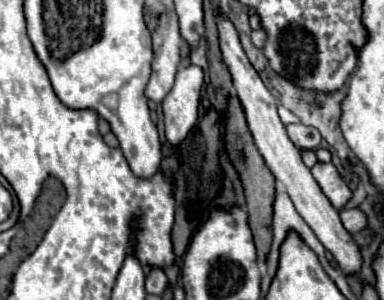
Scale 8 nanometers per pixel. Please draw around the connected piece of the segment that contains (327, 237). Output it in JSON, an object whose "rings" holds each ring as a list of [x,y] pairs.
{"rings":[[[216,16],[218,18],[218,34],[220,34],[220,50],[222,50],[222,58],[224,62],[228,64],[228,70],[230,70],[230,76],[232,76],[232,82],[234,82],[234,88],[236,88],[236,94],[244,106],[244,114],[246,114],[246,124],[250,128],[250,134],[256,142],[256,148],[260,150],[262,158],[266,160],[270,172],[274,174],[274,178],[278,182],[284,184],[288,196],[292,198],[298,214],[306,220],[306,224],[314,230],[314,234],[318,236],[318,240],[324,244],[326,250],[332,252],[334,260],[338,262],[340,270],[344,274],[360,274],[360,268],[362,268],[362,252],[360,252],[360,246],[354,242],[352,234],[342,226],[342,220],[340,220],[340,214],[338,210],[334,210],[334,206],[330,204],[330,200],[324,196],[324,192],[320,190],[318,182],[314,180],[310,168],[302,162],[302,156],[300,156],[300,148],[296,148],[290,138],[286,136],[286,130],[284,130],[284,124],[276,112],[276,104],[278,100],[270,94],[270,90],[264,86],[264,82],[260,80],[258,72],[252,68],[252,64],[248,62],[242,46],[240,46],[240,40],[238,40],[238,34],[234,30],[234,26],[230,24],[230,20],[226,20],[224,16]]]}

